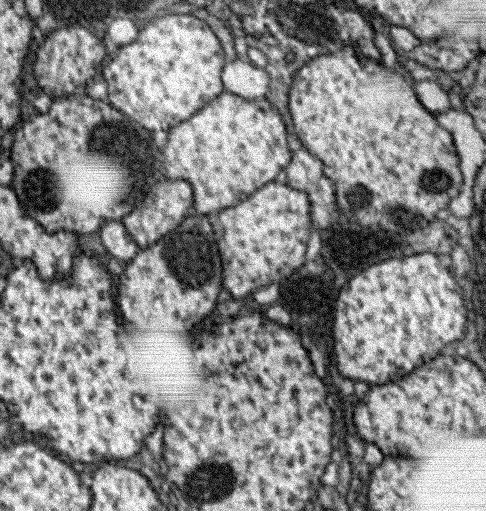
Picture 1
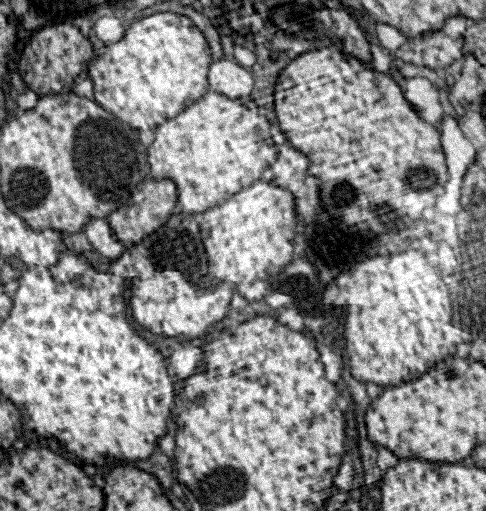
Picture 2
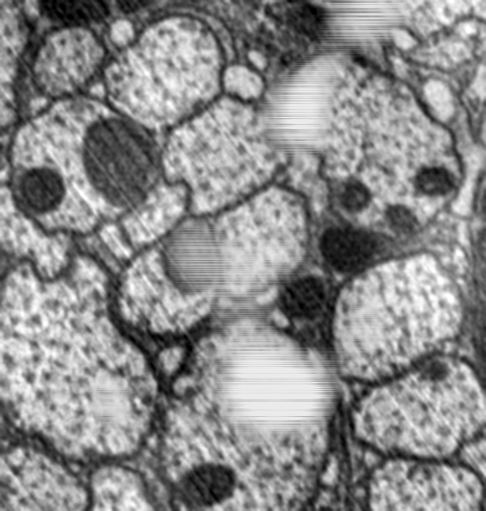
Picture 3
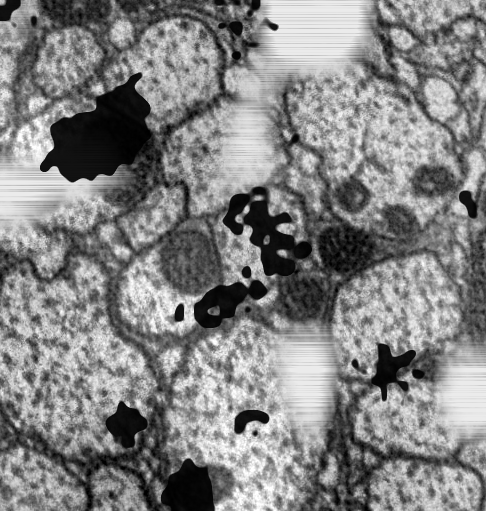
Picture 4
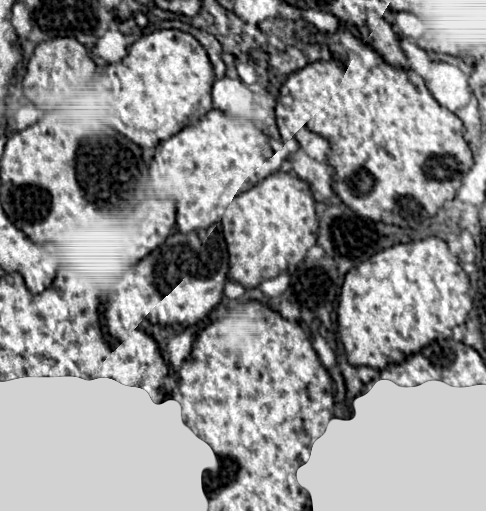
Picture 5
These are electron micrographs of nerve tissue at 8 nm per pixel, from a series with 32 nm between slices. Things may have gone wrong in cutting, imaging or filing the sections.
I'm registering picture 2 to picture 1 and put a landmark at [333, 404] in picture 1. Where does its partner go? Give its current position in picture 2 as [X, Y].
[346, 406]

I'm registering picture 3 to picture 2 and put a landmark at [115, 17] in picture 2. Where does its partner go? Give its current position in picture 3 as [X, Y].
[128, 19]

